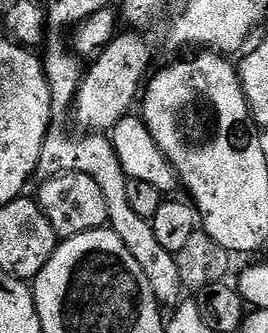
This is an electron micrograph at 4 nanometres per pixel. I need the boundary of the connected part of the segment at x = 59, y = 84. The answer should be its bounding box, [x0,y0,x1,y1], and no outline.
[35,40,185,306]

